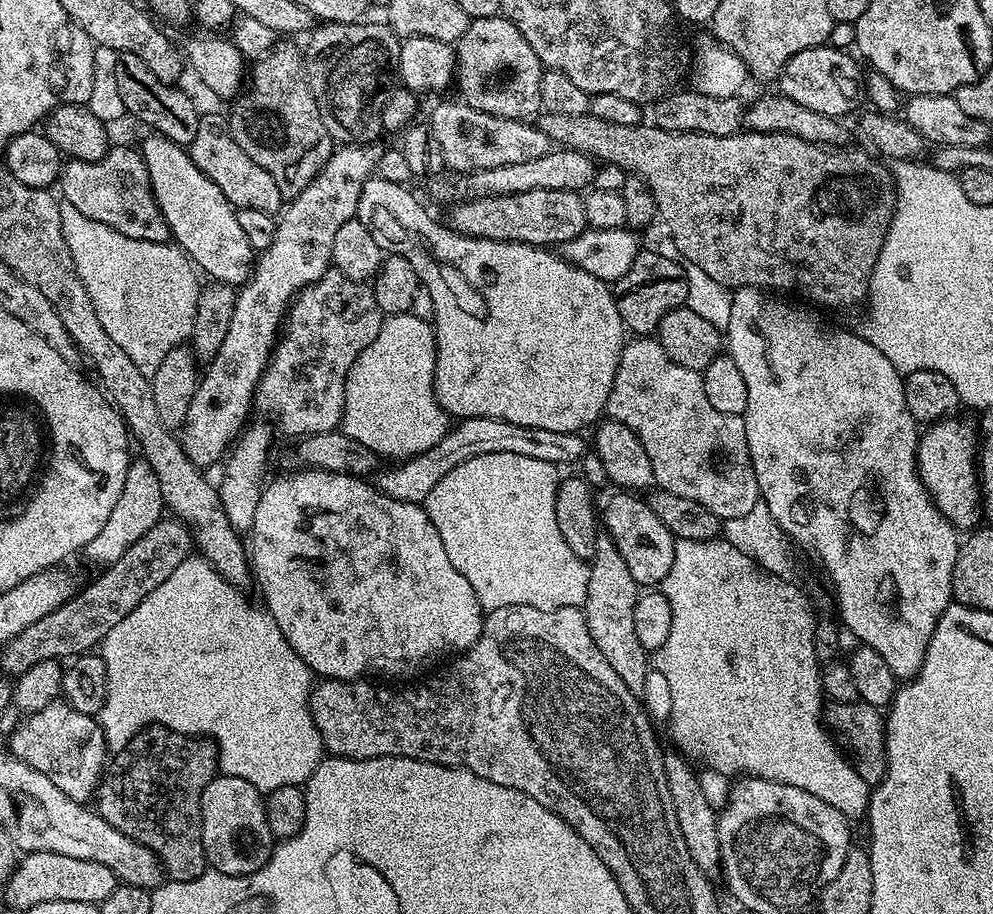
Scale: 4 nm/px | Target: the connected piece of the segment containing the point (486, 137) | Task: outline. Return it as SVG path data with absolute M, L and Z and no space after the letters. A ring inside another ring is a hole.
M440 104L432 112L430 123L438 143L442 145L445 169L467 174L478 170L494 170L494 166L514 166L514 162L530 162L530 158L542 158L550 151L546 134L533 123L507 120L482 110L474 110L469 104Z

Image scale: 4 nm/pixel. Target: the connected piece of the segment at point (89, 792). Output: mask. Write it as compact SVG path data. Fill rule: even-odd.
M53 702L27 713L21 720L24 721L8 736L7 751L46 774L62 794L81 802L91 801L110 756L99 719L82 714L63 702Z

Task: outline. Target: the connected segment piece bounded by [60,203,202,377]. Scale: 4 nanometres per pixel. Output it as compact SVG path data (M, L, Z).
M65 203L60 205L60 217L66 246L70 246L74 266L86 286L86 294L90 294L90 302L94 302L98 322L102 322L106 334L114 338L114 343L122 346L122 351L134 361L134 366L138 366L142 374L151 377L158 370L162 358L166 358L170 350L181 347L191 337L194 310L198 306L202 287L201 281L196 281L197 269L184 249L175 243L126 238L126 234L118 234L118 230L102 222L94 222L94 218L86 218L86 214Z

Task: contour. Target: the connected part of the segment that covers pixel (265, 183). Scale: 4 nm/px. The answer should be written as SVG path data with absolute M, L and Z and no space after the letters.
M221 113L201 116L198 135L192 144L187 145L187 149L194 166L198 166L198 170L202 170L202 174L206 174L206 178L210 178L210 182L214 182L214 186L226 194L233 208L266 210L276 214L285 207L286 198L278 190L274 178L270 178L270 174L266 174L266 170L262 170L262 166L258 166L258 162L254 162L254 158L250 158L242 146L238 146L238 142L234 142L227 119Z

